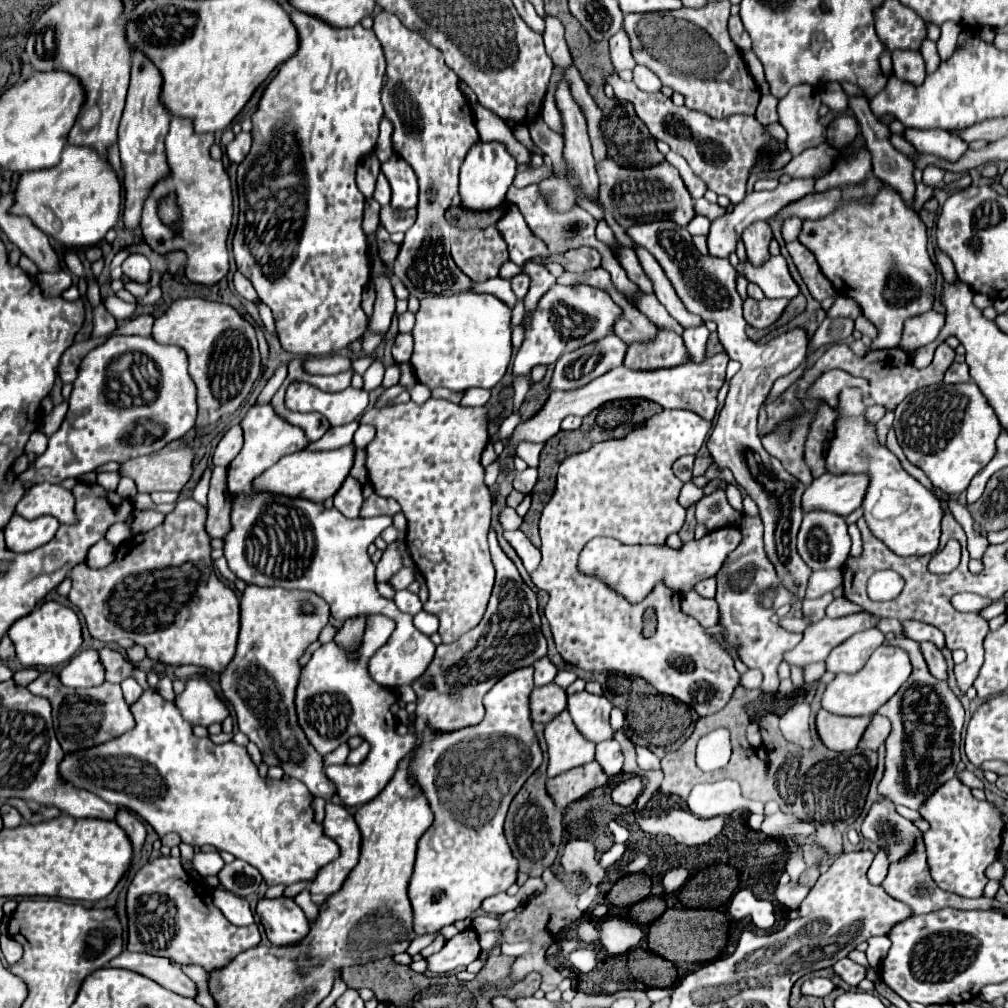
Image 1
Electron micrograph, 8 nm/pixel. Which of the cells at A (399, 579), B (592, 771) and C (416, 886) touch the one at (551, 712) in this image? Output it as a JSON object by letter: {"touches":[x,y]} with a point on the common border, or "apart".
{"A":"apart","B":"apart","C":{"touches":[529,705]}}

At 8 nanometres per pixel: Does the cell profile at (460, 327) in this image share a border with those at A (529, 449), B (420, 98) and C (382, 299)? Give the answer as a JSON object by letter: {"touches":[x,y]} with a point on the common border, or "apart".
{"A":"apart","B":{"touches":[446,295]},"C":"apart"}

